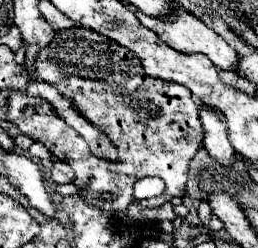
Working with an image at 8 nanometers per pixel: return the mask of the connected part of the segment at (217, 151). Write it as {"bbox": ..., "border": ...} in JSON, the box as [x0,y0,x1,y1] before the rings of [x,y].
{"bbox":[199,106,237,168],"border":[[[201,106],[199,110],[201,110],[199,116],[201,116],[201,124],[203,124],[203,148],[221,166],[225,166],[225,168],[233,166],[235,160],[237,160],[237,154],[235,154],[233,146],[227,140],[223,120],[207,106]]]}

